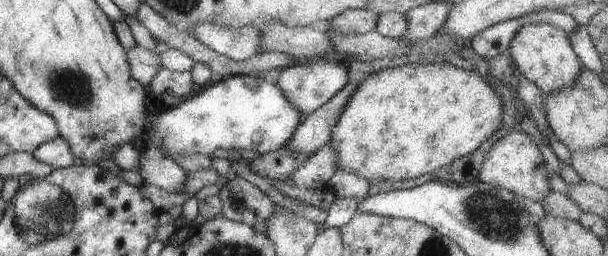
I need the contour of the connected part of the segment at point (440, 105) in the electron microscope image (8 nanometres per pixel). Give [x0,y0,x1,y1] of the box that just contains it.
[329,62,503,184]

